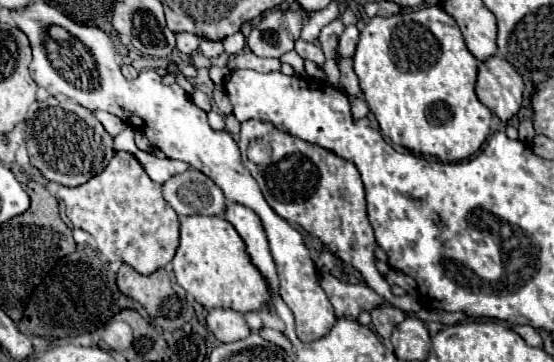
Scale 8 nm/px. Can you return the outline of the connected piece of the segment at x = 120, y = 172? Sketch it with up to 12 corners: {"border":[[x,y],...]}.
{"border":[[133,154],[81,186],[47,182],[107,262],[143,276],[179,246],[179,216]]}

